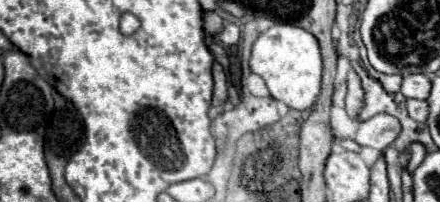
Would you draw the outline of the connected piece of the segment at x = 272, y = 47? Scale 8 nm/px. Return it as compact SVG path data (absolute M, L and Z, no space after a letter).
M281 21L264 31L254 41L250 69L264 79L270 95L278 101L284 101L290 109L308 109L318 97L322 77L320 47L316 37L302 27Z

